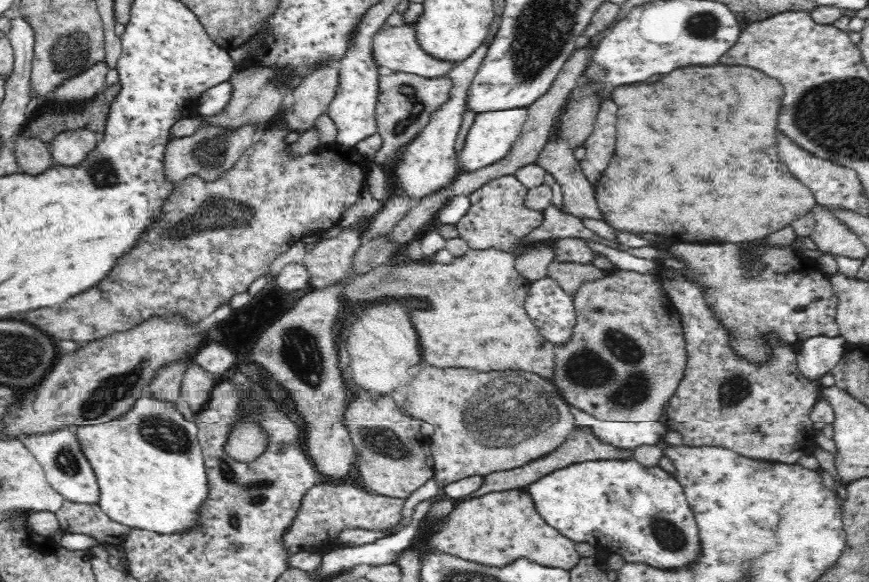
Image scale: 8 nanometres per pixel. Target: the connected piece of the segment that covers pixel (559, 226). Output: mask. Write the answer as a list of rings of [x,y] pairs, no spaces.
[[[550,204],[543,212],[542,224],[522,238],[522,244],[540,243],[543,240],[577,237],[593,242],[605,244],[618,249],[618,243],[600,237],[595,232],[586,228],[581,218],[564,214],[561,210]]]

